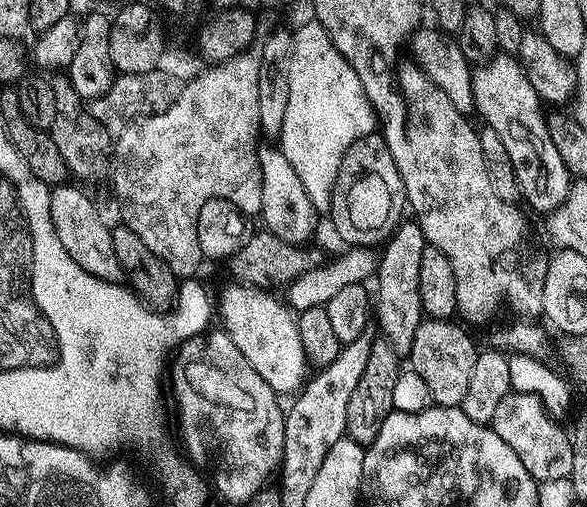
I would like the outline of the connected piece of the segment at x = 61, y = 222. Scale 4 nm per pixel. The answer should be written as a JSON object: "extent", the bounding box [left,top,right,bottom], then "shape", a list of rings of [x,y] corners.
{"extent":[50,184,124,283],"shape":[[[63,184],[53,187],[50,192],[50,211],[52,224],[60,244],[64,244],[64,252],[84,268],[92,276],[105,282],[121,283],[124,275],[120,260],[116,260],[116,248],[112,248],[112,226],[102,219],[98,206],[85,194],[78,184]]]}

